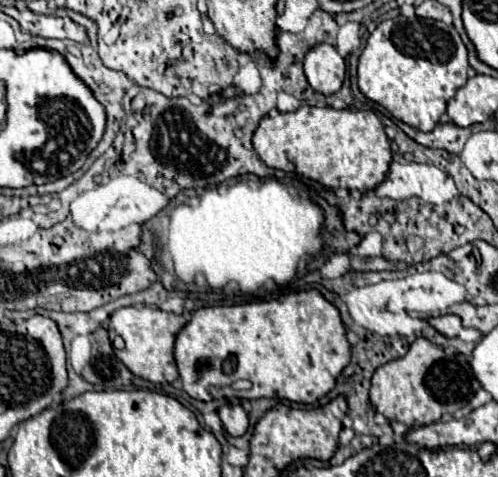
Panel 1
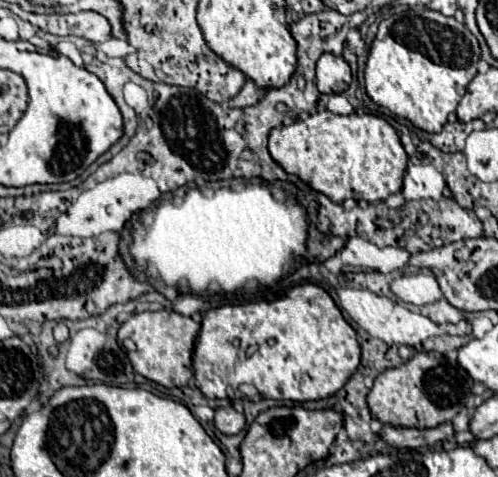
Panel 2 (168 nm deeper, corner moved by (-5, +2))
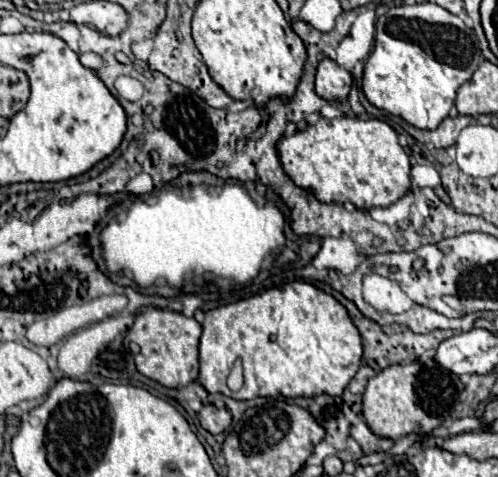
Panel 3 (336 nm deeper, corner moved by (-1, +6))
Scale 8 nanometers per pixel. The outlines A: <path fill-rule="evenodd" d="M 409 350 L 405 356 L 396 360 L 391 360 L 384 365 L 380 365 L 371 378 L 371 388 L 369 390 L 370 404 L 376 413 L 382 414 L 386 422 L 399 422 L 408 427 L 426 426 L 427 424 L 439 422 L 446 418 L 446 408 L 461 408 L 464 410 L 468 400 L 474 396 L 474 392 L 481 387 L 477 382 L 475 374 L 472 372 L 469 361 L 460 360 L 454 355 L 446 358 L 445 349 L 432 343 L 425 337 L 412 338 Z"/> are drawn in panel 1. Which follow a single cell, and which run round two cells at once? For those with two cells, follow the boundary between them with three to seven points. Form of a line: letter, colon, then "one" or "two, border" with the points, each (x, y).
A: one

